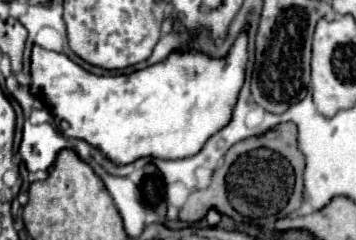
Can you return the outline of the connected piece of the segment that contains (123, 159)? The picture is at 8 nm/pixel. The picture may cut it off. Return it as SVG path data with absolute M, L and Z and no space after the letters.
M246 31L238 35L232 49L224 59L210 59L204 53L172 53L166 61L134 71L130 75L94 75L64 53L48 51L34 45L30 57L30 93L42 97L54 113L68 123L64 129L66 137L82 139L96 147L106 159L116 165L128 165L140 157L156 159L184 159L196 155L204 143L220 131L232 115L238 91L244 83L244 69L248 61L248 37Z

